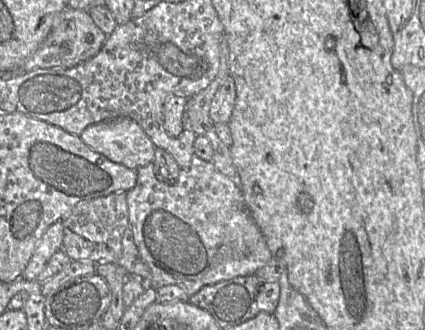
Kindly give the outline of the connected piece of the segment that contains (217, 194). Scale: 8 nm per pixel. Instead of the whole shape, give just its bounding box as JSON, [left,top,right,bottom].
[126,154,272,296]

